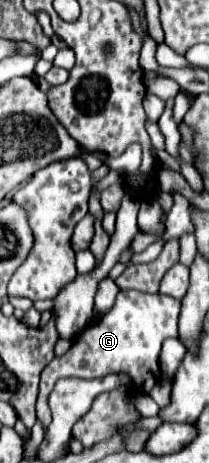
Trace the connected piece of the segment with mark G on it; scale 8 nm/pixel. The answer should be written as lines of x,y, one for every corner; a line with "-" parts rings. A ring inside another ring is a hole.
119,291
115,305
99,319
91,321
71,343
71,349
55,357
41,373
39,395
37,395
37,419
43,429
51,423
51,410
48,405
49,393
53,383
63,377
79,377
79,379
97,379
111,373
125,373
133,387
149,395
153,385
157,383
159,371
159,353
161,345
169,337
177,337
177,319
179,319
181,301
169,295
149,295
139,291

